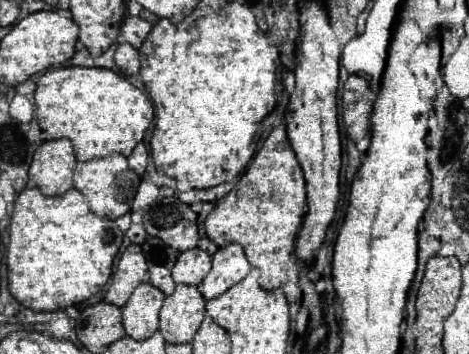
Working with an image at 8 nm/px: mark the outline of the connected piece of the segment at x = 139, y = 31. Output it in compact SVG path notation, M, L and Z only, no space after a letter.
M127 17L123 23L123 29L121 29L121 35L129 45L133 45L133 49L139 51L143 39L151 33L151 29L153 29L153 25L149 21L145 21L141 17Z

